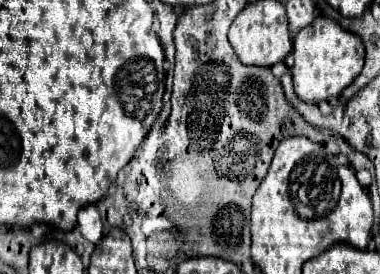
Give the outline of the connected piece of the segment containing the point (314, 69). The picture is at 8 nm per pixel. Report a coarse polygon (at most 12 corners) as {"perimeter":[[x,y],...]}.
{"perimeter":[[318,16],[294,38],[294,90],[338,96],[364,66],[362,40]]}

